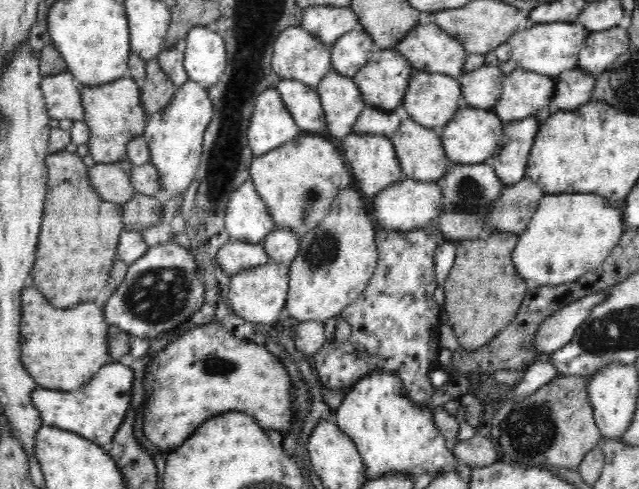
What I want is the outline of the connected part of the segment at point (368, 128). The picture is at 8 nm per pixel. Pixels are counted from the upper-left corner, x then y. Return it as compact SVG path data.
M364 107L353 125L353 132L360 135L383 135L390 137L400 126L401 116L395 110L385 111Z

